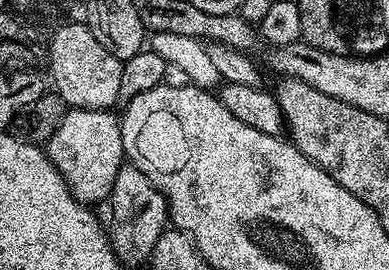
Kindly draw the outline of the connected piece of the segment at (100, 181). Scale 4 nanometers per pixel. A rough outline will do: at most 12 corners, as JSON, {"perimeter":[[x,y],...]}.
{"perimeter":[[67,109],[44,149],[77,202],[124,165],[119,115]]}

